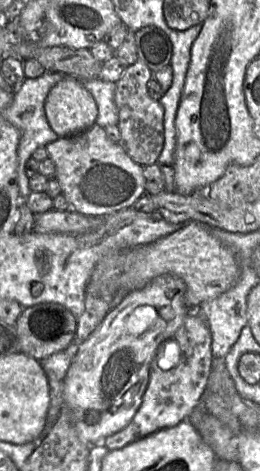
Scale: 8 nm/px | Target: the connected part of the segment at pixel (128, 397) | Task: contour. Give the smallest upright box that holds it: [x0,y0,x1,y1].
[63,275,197,444]

